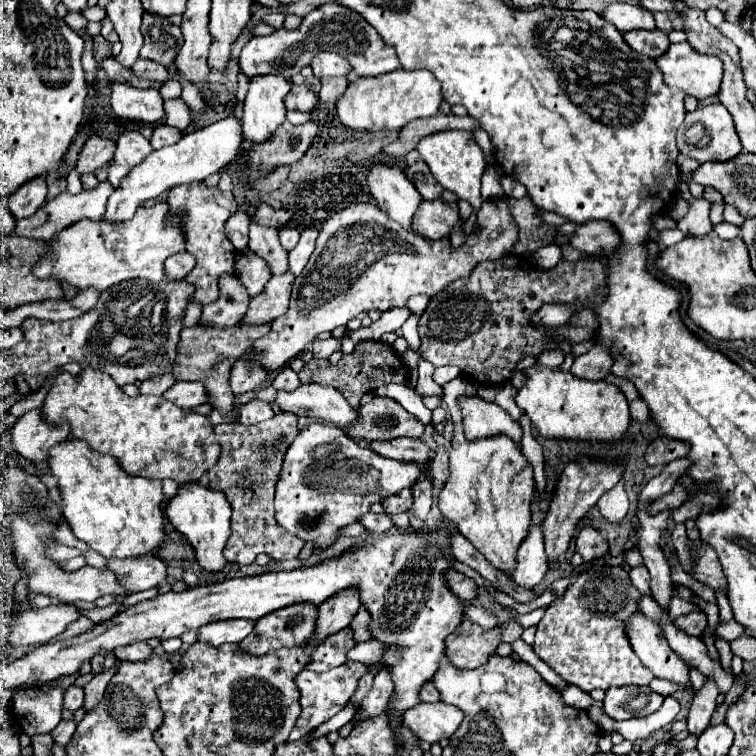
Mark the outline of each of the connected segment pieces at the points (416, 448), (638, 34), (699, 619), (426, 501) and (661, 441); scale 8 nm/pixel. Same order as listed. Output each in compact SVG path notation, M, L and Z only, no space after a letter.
M396 437L390 441L370 441L368 449L372 449L382 457L406 463L428 463L428 459L432 459L434 455L432 449L428 449L420 439L410 437Z
M654 29L654 31L628 31L624 33L624 41L640 55L648 55L648 57L656 57L662 55L668 49L668 37Z
M698 611L698 613L690 613L690 615L684 615L684 617L678 617L674 623L676 623L682 631L686 631L688 635L696 635L696 637L700 637L702 631L704 631L704 627L708 625L706 615L704 615L702 611Z
M422 477L414 485L414 503L412 503L410 515L426 521L426 517L430 513L430 505L432 505L432 481L430 481L430 477Z
M658 437L654 439L648 449L646 449L646 463L648 465L668 465L674 459L682 459L688 453L688 443L678 441L678 439L668 439L668 437Z

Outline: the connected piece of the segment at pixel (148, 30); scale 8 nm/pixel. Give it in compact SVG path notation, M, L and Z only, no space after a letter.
M146 13L142 17L142 35L144 35L144 47L140 49L140 57L156 61L164 67L172 67L184 43L180 27L166 23L158 15Z

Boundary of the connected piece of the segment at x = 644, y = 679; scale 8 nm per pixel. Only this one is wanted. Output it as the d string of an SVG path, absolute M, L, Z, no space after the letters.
M588 563L566 593L546 607L533 650L564 681L578 685L586 693L622 685L648 685L652 673L636 657L626 633L628 619L640 611L640 599L642 593L632 585L622 565L606 567L604 573L604 565Z

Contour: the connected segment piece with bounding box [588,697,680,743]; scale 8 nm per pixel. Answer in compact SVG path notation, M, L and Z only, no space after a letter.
M666 697L662 707L656 713L652 713L652 715L644 717L644 719L630 719L630 721L614 721L612 717L606 717L598 707L588 709L588 713L602 725L602 729L606 733L618 731L618 733L624 735L624 739L628 739L632 743L644 741L652 733L668 727L676 719L678 711L680 711L680 705L678 705L678 701L674 697Z

